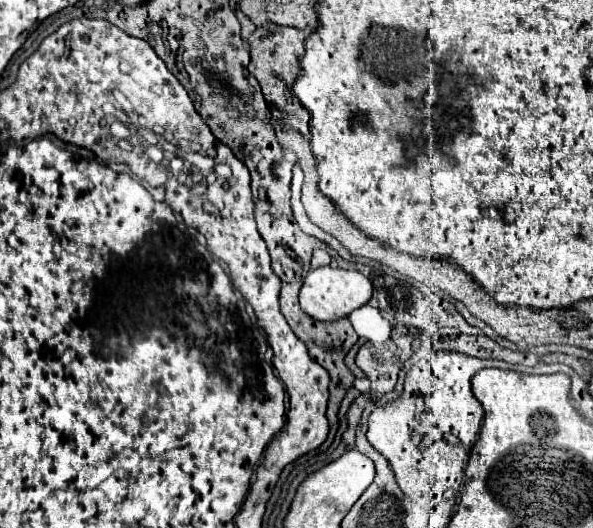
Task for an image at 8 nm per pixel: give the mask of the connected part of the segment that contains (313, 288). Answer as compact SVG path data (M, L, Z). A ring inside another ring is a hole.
M323 266L317 270L309 270L299 292L299 304L311 318L329 322L329 320L339 320L343 316L349 316L355 308L367 304L371 292L373 292L373 284L361 272Z

